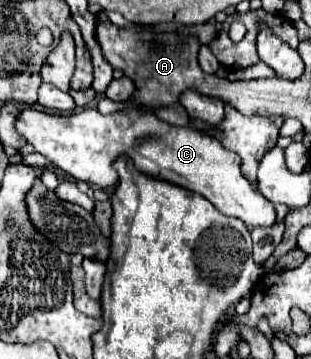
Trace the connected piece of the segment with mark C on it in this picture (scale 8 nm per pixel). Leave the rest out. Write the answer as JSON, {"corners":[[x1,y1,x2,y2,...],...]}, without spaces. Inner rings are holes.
{"corners":[[26,108,16,118,16,130,28,140,28,144,34,146,36,152,74,180,82,180,104,190,112,188,118,184,118,174,112,168,114,160,130,158,136,170,202,194,222,214,242,220,248,230,268,228,276,222,274,204,242,176,240,156,196,128,170,126,154,114,144,114,132,108,108,116,102,116,92,108,70,116,52,116]]}

